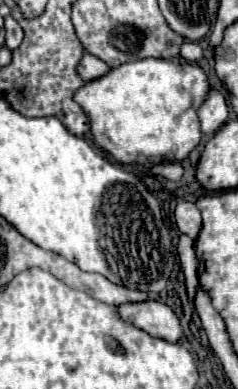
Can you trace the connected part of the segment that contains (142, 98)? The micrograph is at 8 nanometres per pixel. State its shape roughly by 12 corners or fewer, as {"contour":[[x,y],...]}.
{"contour":[[139,59],[75,91],[115,161],[201,141],[197,63]]}

